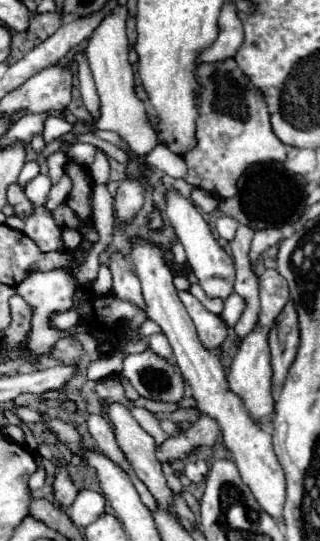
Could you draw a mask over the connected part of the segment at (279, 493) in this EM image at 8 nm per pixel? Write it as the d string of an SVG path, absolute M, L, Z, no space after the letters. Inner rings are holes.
M135 236L131 240L129 260L131 260L135 274L141 282L141 288L143 288L147 318L155 320L161 326L163 334L167 336L167 340L173 348L173 362L181 370L183 378L187 378L187 384L191 386L191 394L197 400L197 408L203 414L215 416L215 420L219 420L225 446L231 450L231 458L235 460L243 482L249 486L249 490L253 492L259 506L267 514L271 514L277 522L281 522L283 520L281 512L283 512L283 504L285 504L285 476L283 476L283 468L273 452L271 434L267 434L259 426L255 426L253 420L249 418L247 410L243 408L243 402L233 392L227 392L227 378L225 378L223 364L217 354L207 352L203 348L203 344L199 344L199 336L195 332L195 326L191 324L191 318L187 316L187 310L183 308L183 304L177 296L177 290L173 286L173 274L171 274L169 266L165 264L163 250L157 244Z

